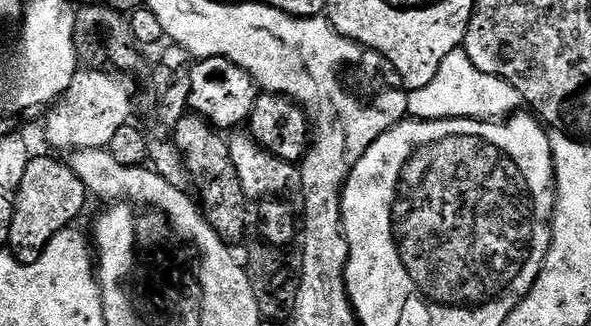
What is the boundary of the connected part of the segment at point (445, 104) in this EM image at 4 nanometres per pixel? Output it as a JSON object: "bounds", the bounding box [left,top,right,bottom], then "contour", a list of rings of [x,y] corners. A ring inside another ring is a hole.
{"bounds":[409,48,518,120],"contour":[[[461,48],[451,51],[441,61],[439,70],[435,72],[435,76],[431,80],[431,84],[427,84],[427,88],[419,88],[409,94],[409,114],[417,120],[440,120],[443,118],[501,120],[512,115],[518,106],[517,89],[511,84],[507,84],[507,80],[496,78],[495,75],[487,72],[479,72],[479,68],[475,68],[475,64],[471,64],[471,60]]]}

